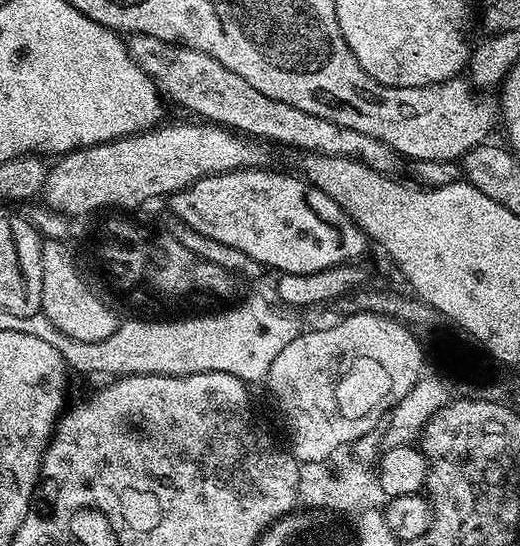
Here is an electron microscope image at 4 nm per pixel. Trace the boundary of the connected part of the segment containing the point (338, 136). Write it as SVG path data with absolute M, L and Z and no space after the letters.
M148 34L130 35L126 43L131 59L154 80L160 91L166 97L168 94L177 105L192 110L195 113L192 115L200 119L271 144L281 142L285 146L297 146L301 152L352 158L382 174L396 173L395 165L401 158L389 144L373 140L373 136L365 136L365 132L321 120L321 116L309 116L309 112L301 112L301 108L293 108L293 104L269 100L269 96L257 92L257 88L237 76L237 72L229 72L225 64L217 64L213 56L205 56L203 52L180 46L177 42L157 40L157 36Z

